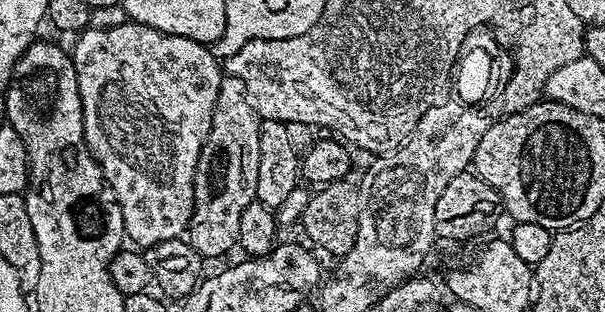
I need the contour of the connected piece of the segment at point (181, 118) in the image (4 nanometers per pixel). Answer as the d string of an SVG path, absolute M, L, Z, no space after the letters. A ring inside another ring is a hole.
M120 23L111 30L96 30L87 27L77 34L75 41L78 42L75 43L74 49L72 48L72 56L76 67L76 79L80 87L86 147L96 159L98 166L102 168L102 174L106 177L107 183L112 187L112 191L120 203L120 211L124 215L126 237L134 240L135 242L131 242L138 247L147 247L164 240L181 238L190 227L190 216L194 210L194 178L198 168L198 156L210 130L212 111L216 107L216 95L220 91L220 83L224 76L224 69L219 58L215 57L203 42L173 37L147 25L133 23Z

